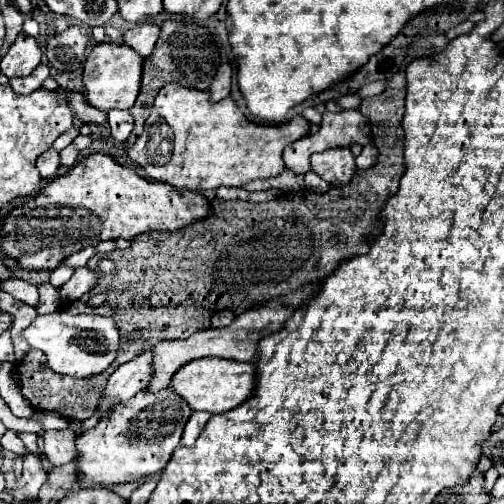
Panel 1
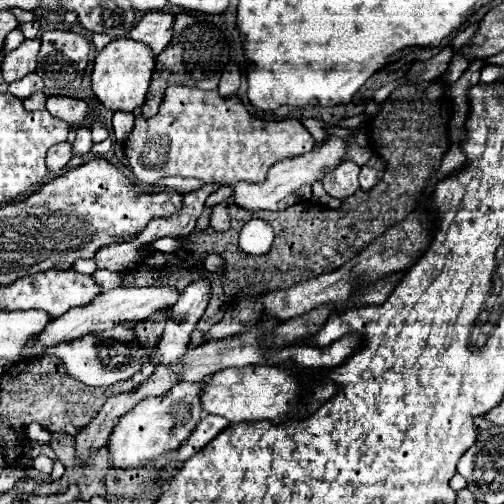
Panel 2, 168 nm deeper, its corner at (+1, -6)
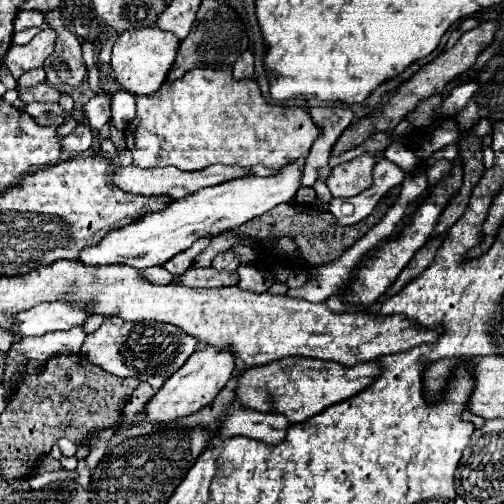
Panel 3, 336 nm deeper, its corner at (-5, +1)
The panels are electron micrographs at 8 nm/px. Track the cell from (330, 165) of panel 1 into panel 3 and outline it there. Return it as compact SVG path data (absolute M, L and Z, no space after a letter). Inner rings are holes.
M360 155L352 161L336 165L326 181L332 197L354 197L366 191L372 185L374 165L376 157L372 155Z

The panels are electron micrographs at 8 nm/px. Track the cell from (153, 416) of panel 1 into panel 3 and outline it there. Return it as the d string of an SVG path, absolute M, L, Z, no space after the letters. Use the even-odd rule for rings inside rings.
M200 345L196 353L186 361L182 369L178 369L166 383L164 387L148 401L146 405L146 419L148 421L158 421L158 423L170 423L180 417L188 417L202 407L210 405L214 397L220 393L220 389L230 381L232 371L236 367L236 359L230 353L230 349L218 349L214 345Z

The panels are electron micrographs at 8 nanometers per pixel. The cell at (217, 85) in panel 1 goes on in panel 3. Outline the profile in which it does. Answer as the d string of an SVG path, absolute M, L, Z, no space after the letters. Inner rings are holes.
M246 51L234 63L234 77L244 79L244 77L252 77L252 75L254 75L254 55L250 51Z

